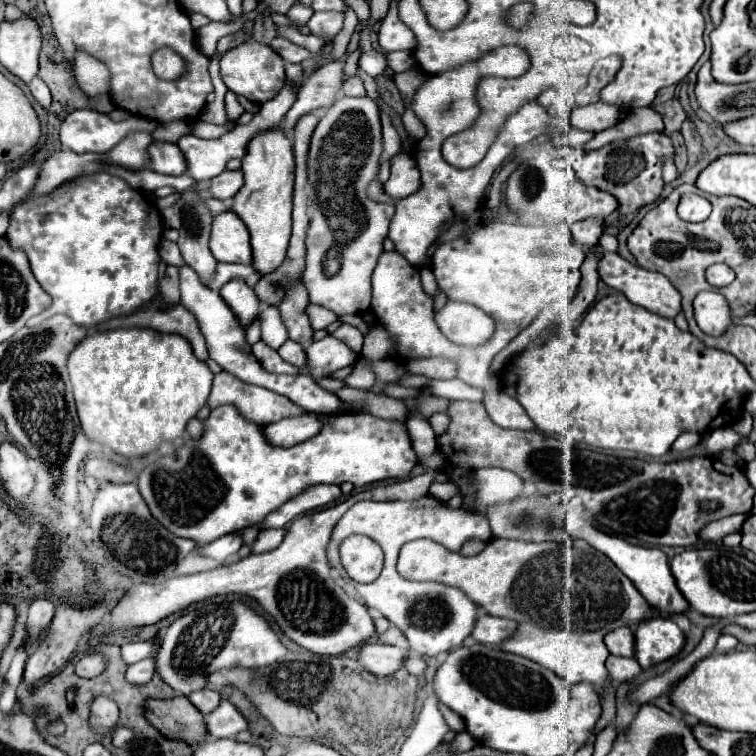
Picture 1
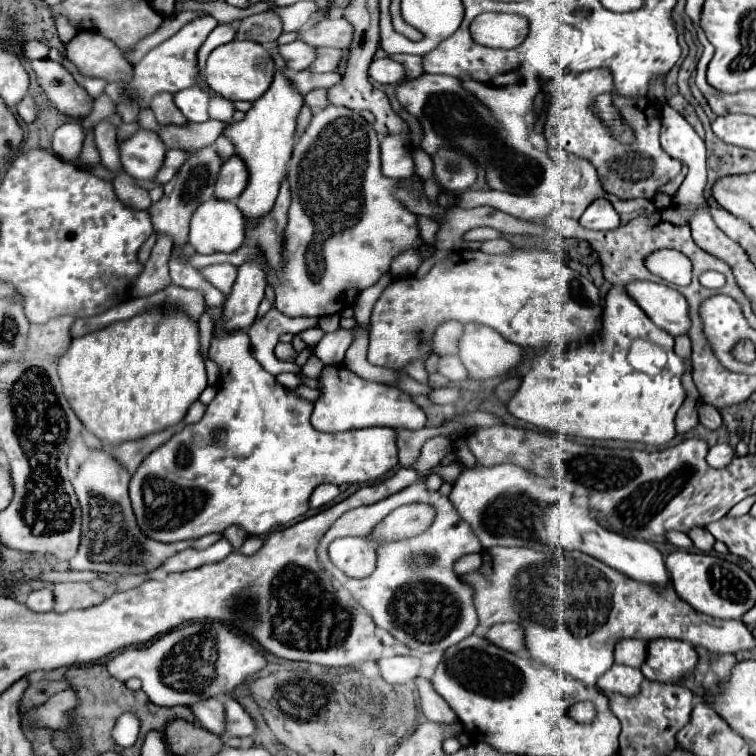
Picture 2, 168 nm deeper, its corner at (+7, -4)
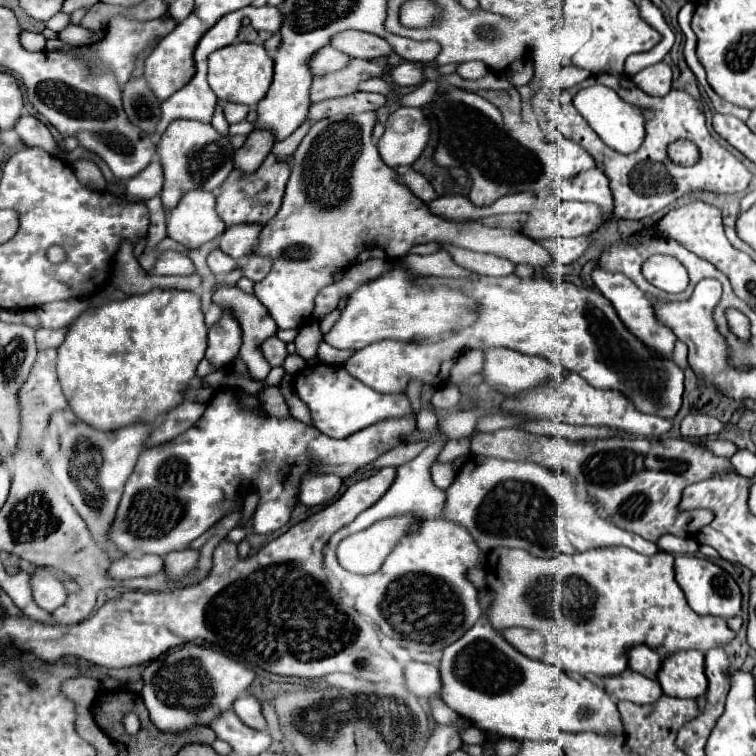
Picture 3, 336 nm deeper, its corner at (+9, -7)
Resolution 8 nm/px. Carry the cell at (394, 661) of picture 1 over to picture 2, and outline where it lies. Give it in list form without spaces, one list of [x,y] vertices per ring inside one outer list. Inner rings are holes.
[[[392,656],[378,660],[380,676],[390,684],[412,684],[420,674],[420,662],[414,656]]]

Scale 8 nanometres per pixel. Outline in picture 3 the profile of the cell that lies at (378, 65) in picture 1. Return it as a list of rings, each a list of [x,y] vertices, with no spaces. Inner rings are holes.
[[[400,63],[394,69],[390,69],[392,83],[400,87],[420,85],[424,83],[424,65],[422,63]]]

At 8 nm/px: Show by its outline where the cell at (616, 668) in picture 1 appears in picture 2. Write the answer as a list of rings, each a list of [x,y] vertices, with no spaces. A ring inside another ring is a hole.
[[[614,664],[600,680],[598,686],[606,692],[618,692],[624,696],[634,696],[640,690],[640,682],[644,680],[642,672],[638,668],[632,666],[622,666],[622,664]]]

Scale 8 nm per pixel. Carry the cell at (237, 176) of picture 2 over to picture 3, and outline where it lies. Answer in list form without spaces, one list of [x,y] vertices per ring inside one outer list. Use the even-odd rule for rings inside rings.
[[[254,129],[248,139],[246,145],[242,149],[236,151],[234,159],[236,159],[236,167],[242,169],[244,173],[252,173],[260,167],[260,163],[264,161],[264,157],[270,153],[274,145],[274,135],[266,129]]]

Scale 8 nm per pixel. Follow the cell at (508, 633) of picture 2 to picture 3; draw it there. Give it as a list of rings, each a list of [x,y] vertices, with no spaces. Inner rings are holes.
[[[512,627],[504,631],[504,637],[508,643],[512,643],[520,653],[524,653],[530,659],[542,659],[544,655],[544,639],[538,631],[524,629],[524,627]]]

